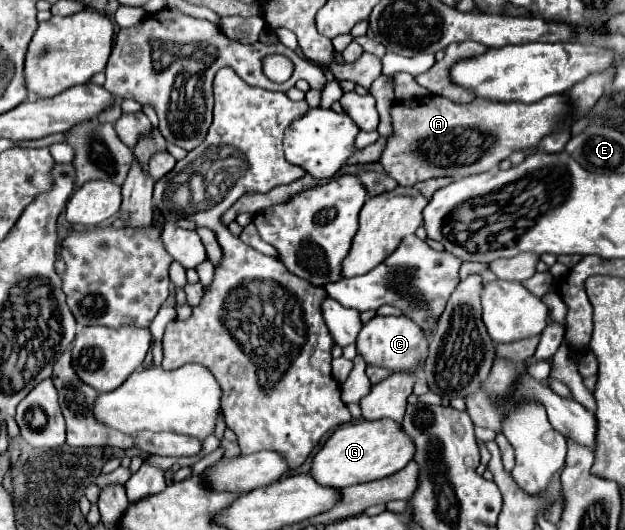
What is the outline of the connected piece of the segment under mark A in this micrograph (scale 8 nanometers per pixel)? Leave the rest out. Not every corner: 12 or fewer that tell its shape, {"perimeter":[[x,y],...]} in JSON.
{"perimeter":[[394,103],[380,163],[398,185],[462,179],[566,123],[534,105]]}

